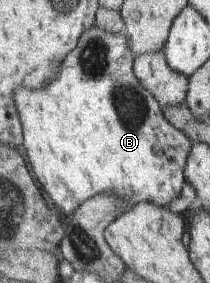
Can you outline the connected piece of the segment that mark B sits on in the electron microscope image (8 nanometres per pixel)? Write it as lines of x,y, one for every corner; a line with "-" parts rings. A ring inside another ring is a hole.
95,25
85,32
75,51
65,58
65,62
61,64
61,72
57,72
57,78
51,84
47,84
45,88
37,90
20,88
16,92
17,109
24,125
24,147
29,158
29,164
31,164
33,174
37,176
37,181
41,184
42,189
45,190
46,195
53,200
54,204
57,204
58,208
61,208
65,216
71,216
74,213
74,209
80,208
83,202
87,202
87,200
97,196
97,194
115,193
124,202
127,201
129,208
142,201
168,207
175,198
181,196
184,190
187,183
185,168
188,165
193,143
189,137
173,126
168,118
165,117
163,106
137,79
134,72
134,64
135,56
132,49
129,48
129,37
125,32
122,34
111,34
111,32
105,32
105,30
101,30
99,26

